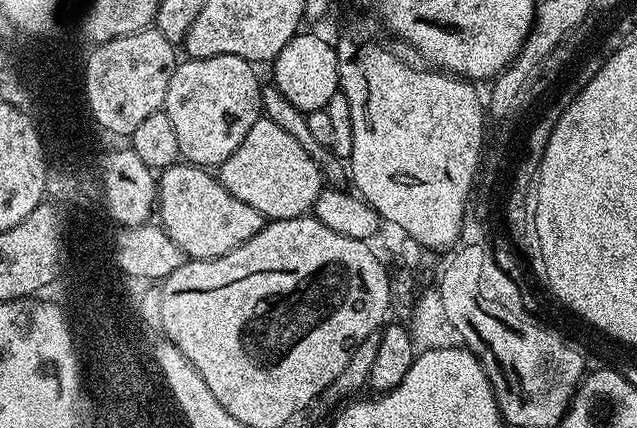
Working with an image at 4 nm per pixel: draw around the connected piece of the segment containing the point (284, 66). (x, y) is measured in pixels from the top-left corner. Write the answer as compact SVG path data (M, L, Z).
M307 30L301 31L290 42L286 42L286 46L282 46L276 59L271 61L270 68L271 83L286 98L286 102L294 102L296 109L305 114L327 108L330 98L334 98L340 87L335 47Z

